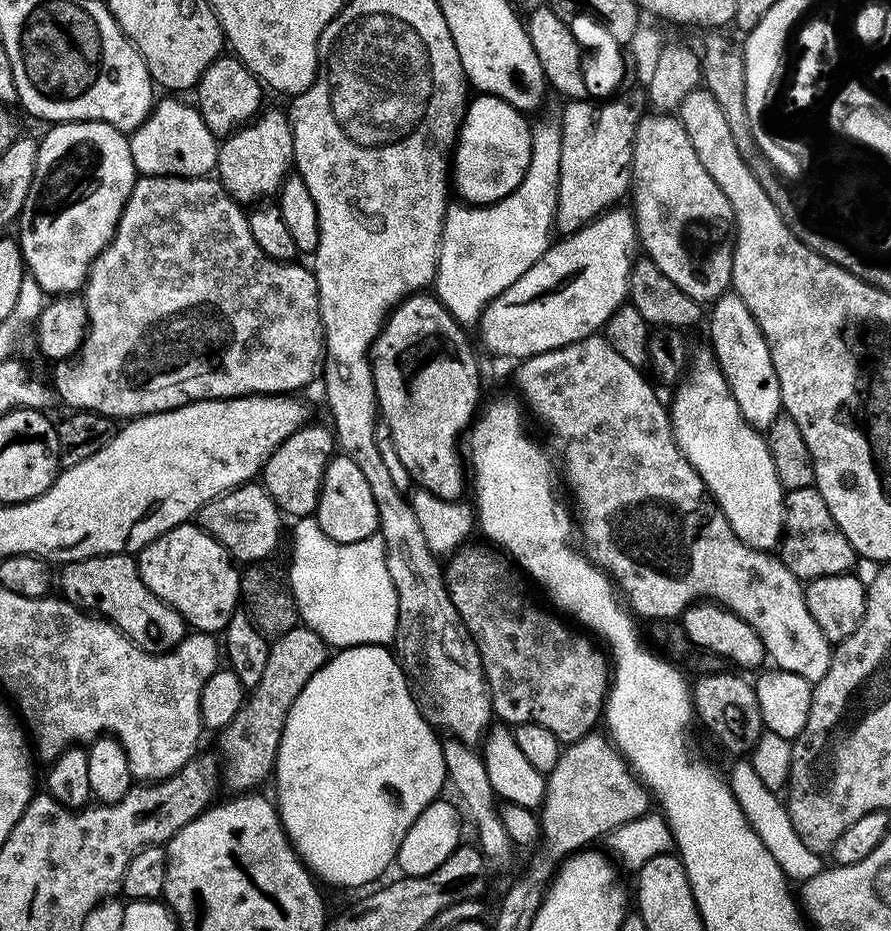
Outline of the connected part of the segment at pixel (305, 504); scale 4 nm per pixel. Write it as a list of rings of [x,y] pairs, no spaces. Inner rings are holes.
[[[309,422],[290,434],[290,438],[283,440],[274,454],[270,454],[262,469],[262,483],[285,517],[311,517],[315,513],[326,466],[337,448],[335,435],[327,423]]]

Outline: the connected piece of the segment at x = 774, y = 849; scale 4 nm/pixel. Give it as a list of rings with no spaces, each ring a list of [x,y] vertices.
[[[740,758],[735,762],[737,764],[733,766],[732,776],[730,775],[732,793],[742,806],[742,810],[746,814],[750,826],[758,834],[758,838],[762,838],[762,844],[766,846],[766,850],[770,850],[770,854],[774,854],[774,862],[778,862],[778,866],[782,866],[784,875],[788,877],[789,881],[803,882],[814,878],[822,870],[821,853],[810,850],[810,846],[806,846],[806,842],[802,842],[802,838],[798,838],[798,830],[794,830],[794,822],[790,822],[787,803],[784,803],[777,793],[766,788],[765,783],[758,778],[751,759]]]

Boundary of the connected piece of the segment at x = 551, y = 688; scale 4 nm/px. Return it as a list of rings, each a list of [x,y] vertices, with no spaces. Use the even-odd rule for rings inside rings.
[[[487,542],[472,543],[461,544],[447,557],[443,565],[444,581],[470,638],[478,646],[495,719],[508,726],[546,726],[546,730],[550,730],[564,746],[578,742],[597,727],[599,720],[601,723],[606,712],[610,660],[605,649],[591,635],[575,627],[567,628],[559,615],[551,616],[546,609],[539,608],[528,597],[517,565],[501,549]]]

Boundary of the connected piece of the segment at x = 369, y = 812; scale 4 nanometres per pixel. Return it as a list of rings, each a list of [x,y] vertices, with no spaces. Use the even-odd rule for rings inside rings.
[[[359,644],[356,648],[339,649],[324,665],[312,675],[310,682],[298,694],[294,706],[290,706],[290,714],[286,718],[284,733],[278,746],[274,781],[276,780],[276,796],[274,803],[280,813],[280,821],[288,841],[296,849],[296,855],[304,861],[304,867],[315,874],[321,881],[337,884],[340,888],[360,888],[371,880],[376,880],[388,867],[393,867],[398,850],[402,846],[402,838],[406,838],[406,830],[414,826],[418,814],[426,810],[426,806],[437,803],[440,791],[448,780],[448,771],[444,765],[444,746],[441,737],[436,737],[437,729],[424,721],[412,692],[408,689],[408,680],[404,677],[405,669],[401,661],[387,647],[378,644]]]

